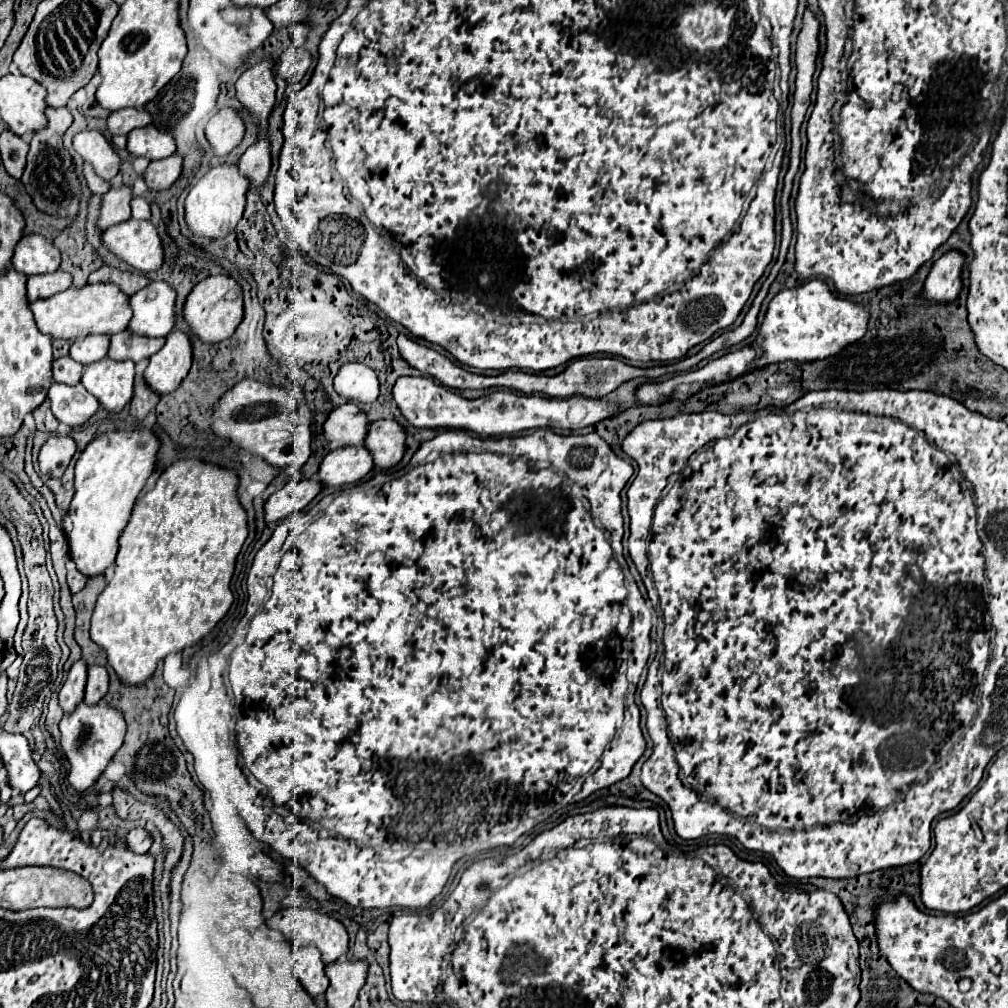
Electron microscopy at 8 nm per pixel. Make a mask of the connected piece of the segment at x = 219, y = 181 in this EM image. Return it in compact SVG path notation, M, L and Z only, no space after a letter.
M218 165L212 167L188 193L186 201L184 201L184 219L188 229L196 235L196 237L204 237L204 239L222 239L228 233L232 233L238 225L238 221L242 219L242 211L244 211L244 199L246 199L246 191L248 191L250 181L240 175L236 165Z

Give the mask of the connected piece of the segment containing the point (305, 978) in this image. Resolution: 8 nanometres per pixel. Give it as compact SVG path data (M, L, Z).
M300 947L294 953L294 973L310 997L324 995L328 989L328 977L324 975L324 963L316 947Z

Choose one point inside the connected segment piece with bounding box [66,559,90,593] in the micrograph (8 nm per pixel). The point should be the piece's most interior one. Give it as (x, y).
(76, 580)

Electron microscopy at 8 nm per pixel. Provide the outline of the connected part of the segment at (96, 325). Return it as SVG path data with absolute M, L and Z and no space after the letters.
M96 283L86 285L82 289L70 287L62 293L56 293L54 297L40 299L30 303L30 309L34 313L34 321L38 329L54 339L76 339L90 335L114 335L126 329L128 325L128 295L120 293L116 285L110 283Z

